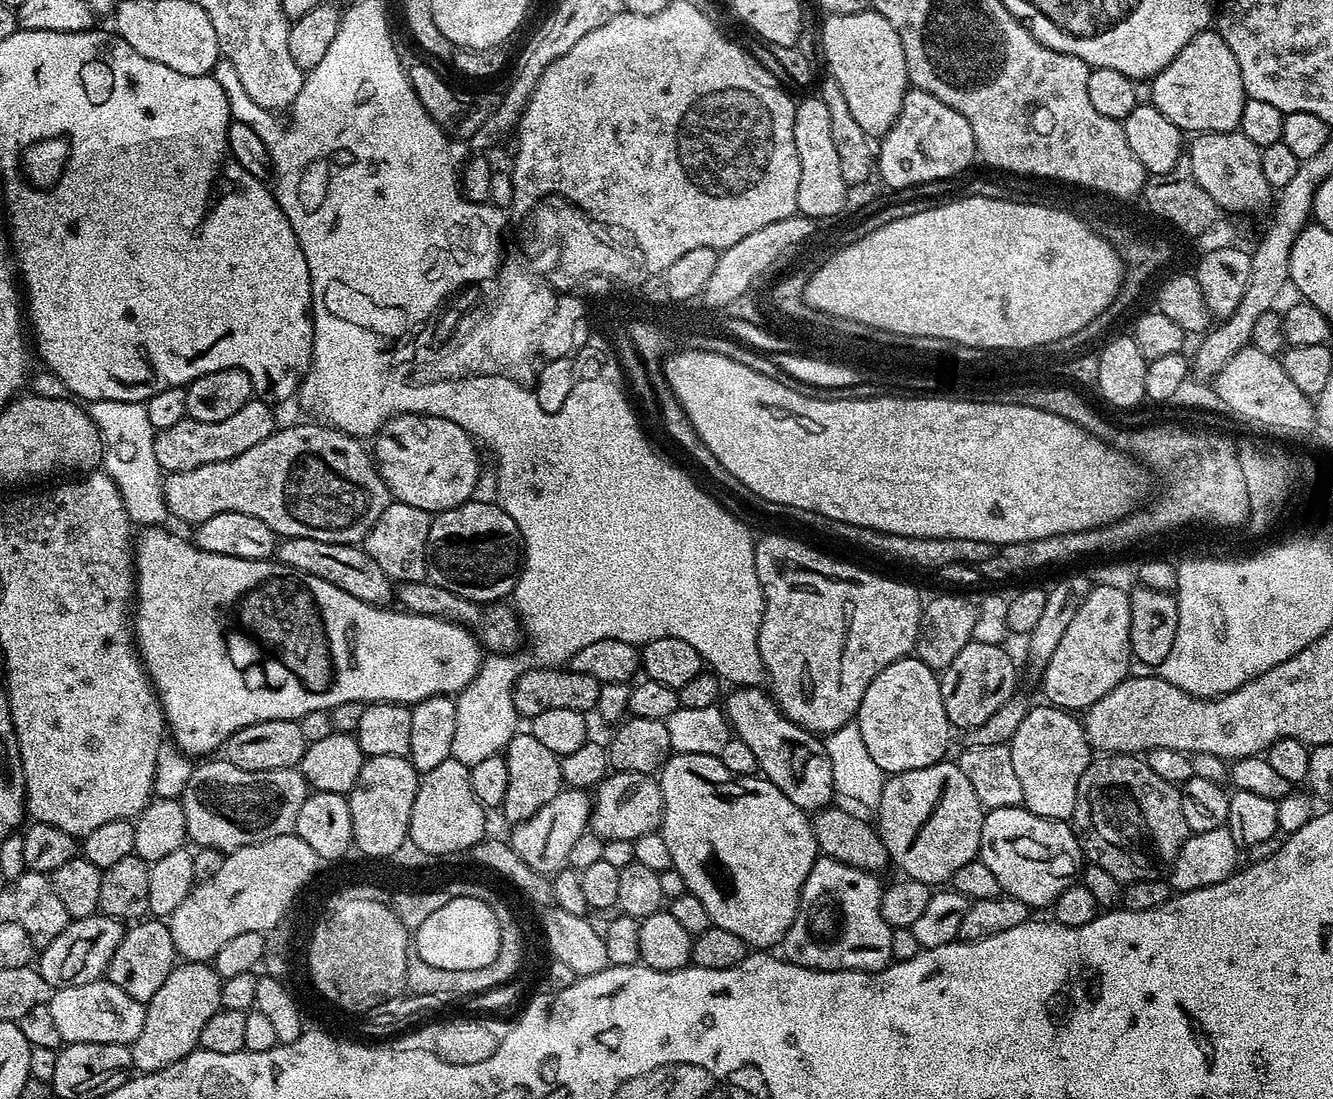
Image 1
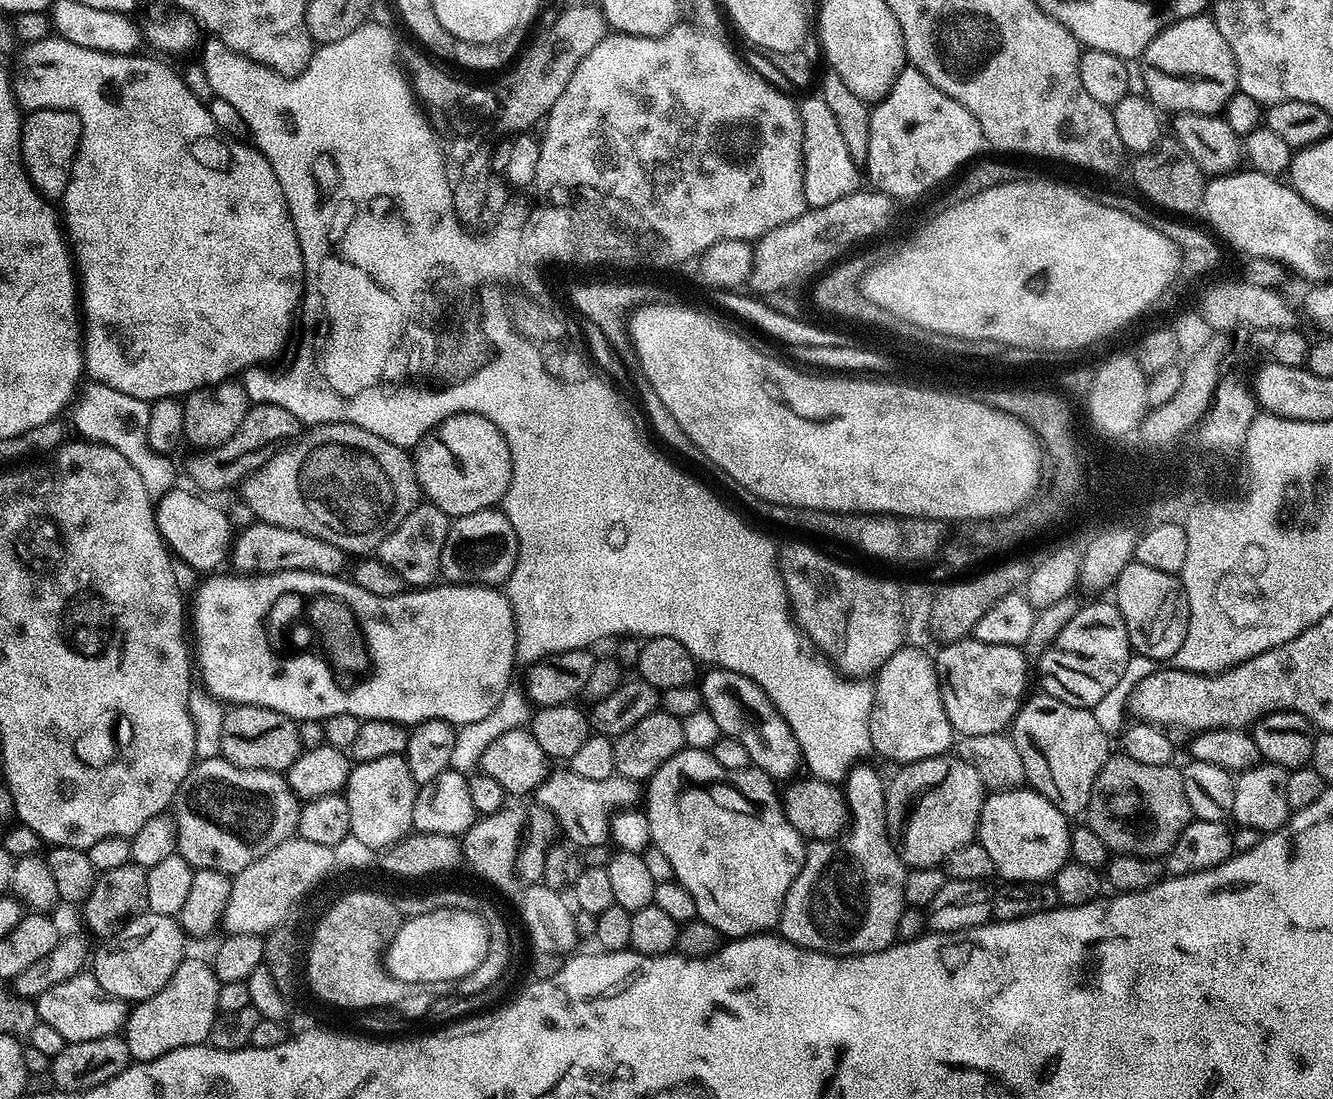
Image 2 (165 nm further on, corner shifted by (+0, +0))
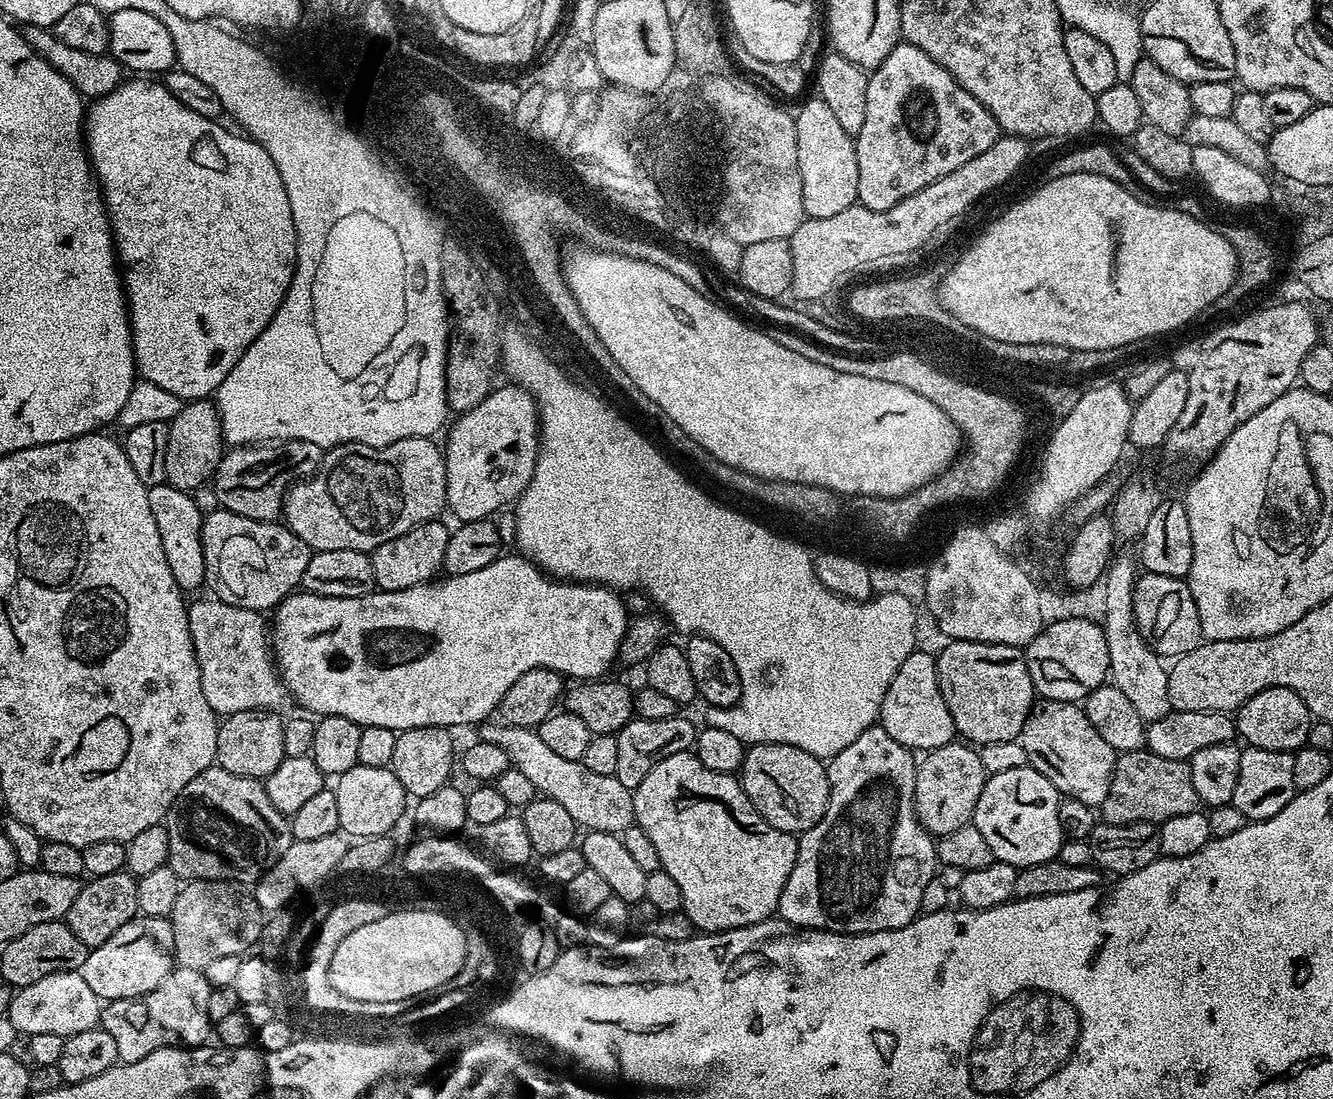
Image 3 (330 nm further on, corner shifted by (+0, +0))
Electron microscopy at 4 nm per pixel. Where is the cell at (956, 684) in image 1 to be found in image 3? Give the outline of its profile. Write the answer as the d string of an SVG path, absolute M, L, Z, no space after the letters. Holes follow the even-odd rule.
M953 640L945 645L936 656L936 673L957 733L972 746L1019 740L1038 700L1027 655L1014 644Z

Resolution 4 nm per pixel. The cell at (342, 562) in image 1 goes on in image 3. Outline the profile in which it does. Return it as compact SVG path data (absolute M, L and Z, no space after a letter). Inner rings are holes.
M215 510L203 517L200 525L200 541L204 555L204 584L212 587L211 595L223 604L233 604L239 608L248 608L261 614L275 609L280 601L291 596L293 591L301 587L300 579L306 574L306 566L310 566L312 549L302 542L283 523L267 520L251 520L233 512Z

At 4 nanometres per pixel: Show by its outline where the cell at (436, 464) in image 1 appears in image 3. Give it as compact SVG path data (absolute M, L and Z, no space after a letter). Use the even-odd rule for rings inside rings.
M508 386L502 395L482 408L475 408L470 414L459 417L452 429L449 427L448 445L442 451L446 462L447 507L457 516L457 521L487 520L495 517L503 504L511 505L520 499L530 482L536 462L542 451L542 423L540 409L529 392L519 386Z

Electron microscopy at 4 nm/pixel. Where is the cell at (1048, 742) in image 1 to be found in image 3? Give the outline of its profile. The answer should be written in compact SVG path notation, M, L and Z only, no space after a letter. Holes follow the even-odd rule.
M1066 700L1037 703L1024 723L1019 741L1024 745L1030 767L1050 778L1061 797L1099 806L1110 794L1118 754L1110 742L1090 726L1090 718L1086 718L1083 707Z

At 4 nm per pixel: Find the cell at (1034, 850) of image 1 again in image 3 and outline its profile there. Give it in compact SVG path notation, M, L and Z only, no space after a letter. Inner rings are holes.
M1030 766L993 772L985 779L982 794L978 794L978 806L970 822L986 837L993 861L1019 870L1059 857L1060 846L1066 839L1058 822L1061 799L1050 778Z

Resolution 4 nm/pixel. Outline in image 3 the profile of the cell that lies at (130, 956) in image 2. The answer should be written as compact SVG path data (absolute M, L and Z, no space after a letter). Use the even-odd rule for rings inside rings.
M140 914L126 922L122 930L114 930L102 946L91 949L85 955L82 975L86 978L86 986L90 986L101 1001L134 998L154 990L154 986L172 972L175 955L171 919Z

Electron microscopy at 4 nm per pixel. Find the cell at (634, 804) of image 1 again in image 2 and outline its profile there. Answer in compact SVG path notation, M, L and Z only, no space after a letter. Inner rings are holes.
M570 770L564 772L549 771L541 784L537 784L534 789L535 803L541 804L545 810L556 819L559 831L565 832L569 836L567 839L571 841L577 849L586 846L598 846L599 844L608 844L610 840L610 815L614 809L631 807L636 799L639 801L642 796L642 788L637 781L627 780L621 776L611 776L610 778L602 778L602 782L594 782L590 778L581 778L578 774L574 774Z

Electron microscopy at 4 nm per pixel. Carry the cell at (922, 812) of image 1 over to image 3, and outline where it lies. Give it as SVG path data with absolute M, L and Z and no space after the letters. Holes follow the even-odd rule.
M953 742L932 749L916 766L912 801L916 803L916 816L921 826L936 838L966 826L978 806L978 794L982 794L985 779L982 758L975 747L964 742Z

